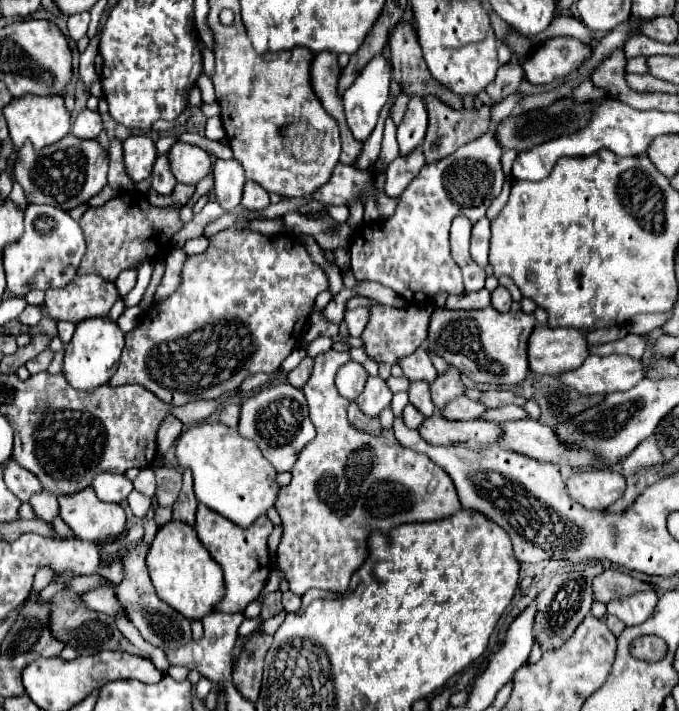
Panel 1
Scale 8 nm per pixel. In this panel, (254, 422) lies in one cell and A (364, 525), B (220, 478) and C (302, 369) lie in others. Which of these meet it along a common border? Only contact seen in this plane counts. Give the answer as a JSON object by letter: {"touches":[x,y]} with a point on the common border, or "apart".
{"A":{"touches":[311,423]},"B":{"touches":[258,448]},"C":{"touches":[293,385]}}

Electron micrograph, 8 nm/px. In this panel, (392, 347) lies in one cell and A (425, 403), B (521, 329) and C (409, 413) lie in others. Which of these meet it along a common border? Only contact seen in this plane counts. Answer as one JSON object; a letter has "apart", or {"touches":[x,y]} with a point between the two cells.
{"A":"apart","B":{"touches":[428,326]},"C":"apart"}

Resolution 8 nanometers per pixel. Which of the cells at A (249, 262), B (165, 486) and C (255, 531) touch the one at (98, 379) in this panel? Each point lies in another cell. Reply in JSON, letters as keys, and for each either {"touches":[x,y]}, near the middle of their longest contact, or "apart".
{"A":{"touches":[119,359]},"B":"apart","C":"apart"}

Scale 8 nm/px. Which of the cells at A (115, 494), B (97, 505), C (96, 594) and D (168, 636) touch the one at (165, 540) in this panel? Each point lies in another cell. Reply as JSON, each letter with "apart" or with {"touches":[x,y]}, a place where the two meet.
{"A":"apart","B":"apart","C":"apart","D":{"touches":[156,591]}}

